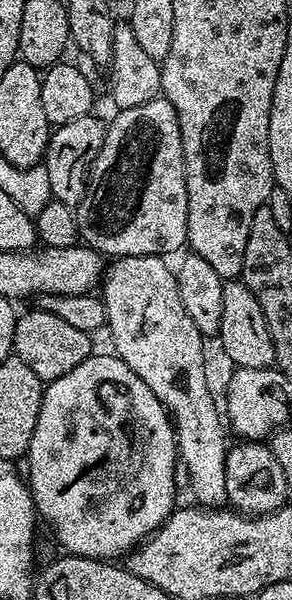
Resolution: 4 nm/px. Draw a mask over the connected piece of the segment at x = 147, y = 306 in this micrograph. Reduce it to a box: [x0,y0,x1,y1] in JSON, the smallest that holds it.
[101,256,229,507]

